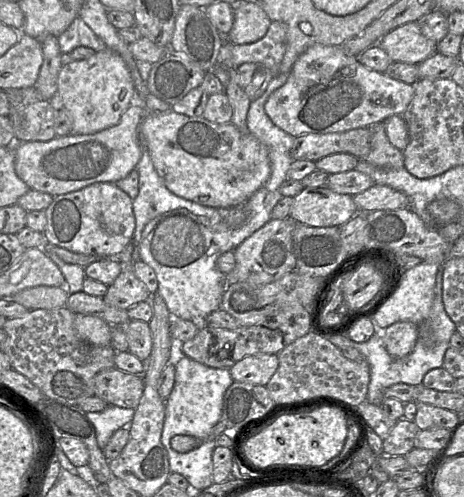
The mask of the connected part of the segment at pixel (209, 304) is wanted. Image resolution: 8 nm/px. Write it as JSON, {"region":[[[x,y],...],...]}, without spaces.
{"region":[[[289,72],[273,77],[265,92],[257,99],[251,101],[247,126],[249,132],[262,142],[269,150],[271,162],[271,175],[268,181],[245,203],[247,219],[245,223],[236,228],[229,228],[221,219],[219,208],[208,207],[196,202],[184,199],[172,193],[164,184],[156,171],[146,144],[142,141],[142,156],[137,165],[139,174],[139,192],[133,200],[133,212],[135,216],[134,242],[139,246],[140,260],[153,268],[158,280],[157,293],[164,299],[169,312],[174,318],[188,320],[196,324],[198,329],[206,327],[206,318],[212,312],[220,309],[223,294],[227,288],[226,275],[217,267],[217,259],[227,251],[234,251],[242,242],[254,232],[271,220],[271,212],[278,201],[283,197],[280,186],[287,179],[287,171],[294,161],[290,150],[295,137],[277,127],[266,114],[264,106],[269,96],[279,87],[285,84]]]}

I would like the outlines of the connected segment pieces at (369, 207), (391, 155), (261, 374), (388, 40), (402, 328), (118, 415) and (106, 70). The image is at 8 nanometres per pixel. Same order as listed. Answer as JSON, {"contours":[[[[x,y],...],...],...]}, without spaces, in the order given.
{"contours":[[[[374,185],[353,196],[353,200],[359,212],[409,208],[409,199],[403,192],[385,185]]],[[[383,122],[368,126],[371,133],[371,149],[364,161],[383,169],[399,169],[404,167],[403,151],[394,147],[385,131]]],[[[256,354],[246,356],[230,368],[235,382],[266,386],[278,369],[278,356]]],[[[409,22],[386,33],[379,45],[394,62],[418,65],[437,51],[437,42],[427,38],[417,22]]],[[[398,321],[386,328],[384,343],[387,352],[394,358],[401,358],[412,352],[418,339],[418,324]]],[[[108,405],[101,412],[88,412],[87,417],[94,426],[98,446],[103,451],[115,431],[128,427],[135,409]]],[[[105,48],[88,59],[64,64],[58,75],[57,101],[73,120],[73,135],[88,135],[117,125],[124,111],[132,104],[135,87],[123,59],[114,51]]]]}

